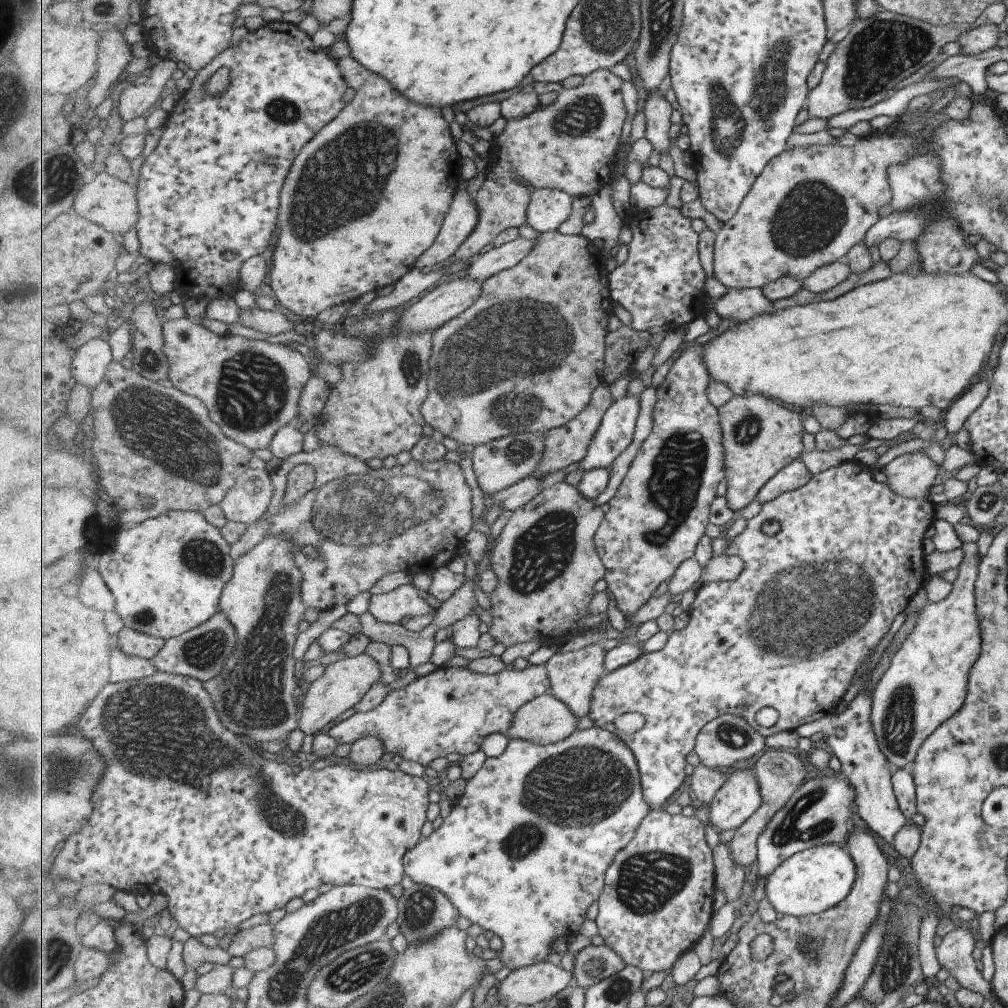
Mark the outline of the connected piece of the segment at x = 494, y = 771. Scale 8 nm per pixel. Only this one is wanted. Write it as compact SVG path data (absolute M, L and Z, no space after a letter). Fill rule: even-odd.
M594 726L576 731L571 737L549 745L541 745L532 741L511 739L508 750L499 757L490 757L484 768L467 781L464 794L454 803L452 812L444 819L444 823L428 838L407 854L406 865L408 880L425 884L445 892L456 905L462 915L478 923L484 930L491 930L501 937L503 949L498 952L505 966L512 969L531 967L536 963L548 960L554 950L554 944L564 936L572 940L584 922L588 920L588 910L600 902L607 886L609 868L615 863L616 857L638 836L638 831L652 812L643 789L643 772L639 759L631 745L616 732Z

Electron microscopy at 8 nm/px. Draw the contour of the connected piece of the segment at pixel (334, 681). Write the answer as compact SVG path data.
M364 653L357 657L339 659L328 665L325 673L311 683L305 697L299 700L302 714L300 728L306 734L317 736L324 728L328 728L330 724L340 720L346 714L346 710L352 710L357 704L360 704L360 701L371 691L371 688L381 681L380 667L382 665L376 662L376 656Z

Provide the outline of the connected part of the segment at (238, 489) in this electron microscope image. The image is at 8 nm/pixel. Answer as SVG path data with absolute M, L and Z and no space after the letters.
M250 468L221 505L230 521L248 526L268 512L275 490L272 471Z

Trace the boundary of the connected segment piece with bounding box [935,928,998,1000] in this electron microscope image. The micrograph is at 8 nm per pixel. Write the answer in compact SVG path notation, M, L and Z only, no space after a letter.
M957 928L946 934L935 950L941 969L948 970L949 976L954 977L961 987L978 992L984 999L998 999L991 984L976 969L972 957L974 936L968 929Z

